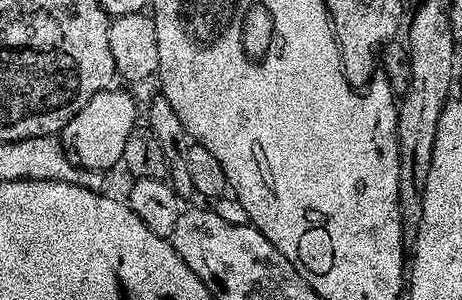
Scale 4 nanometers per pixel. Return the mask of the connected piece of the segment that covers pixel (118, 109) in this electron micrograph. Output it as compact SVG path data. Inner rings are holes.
M106 91L95 95L75 119L66 127L63 144L71 154L74 162L86 171L92 169L113 169L120 166L125 159L125 148L129 136L138 128L137 105L125 93Z

